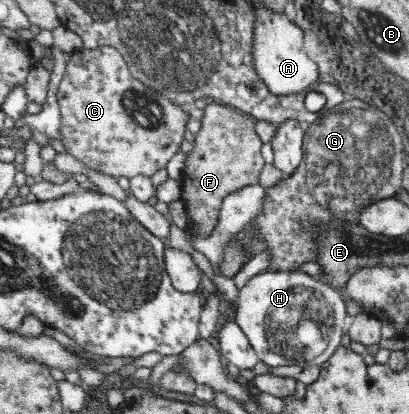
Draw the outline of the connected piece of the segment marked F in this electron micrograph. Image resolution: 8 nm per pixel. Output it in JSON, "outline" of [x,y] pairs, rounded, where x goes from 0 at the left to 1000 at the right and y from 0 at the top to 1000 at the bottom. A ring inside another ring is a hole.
{"outline":[[[511,244],[496,266],[491,309],[472,324],[472,362],[455,372],[452,403],[440,430],[443,481],[465,517],[465,546],[484,546],[489,572],[509,575],[533,541],[543,486],[567,461],[633,440],[633,420],[648,399],[636,370],[643,343],[621,314],[621,287],[597,280],[553,246]]]}

